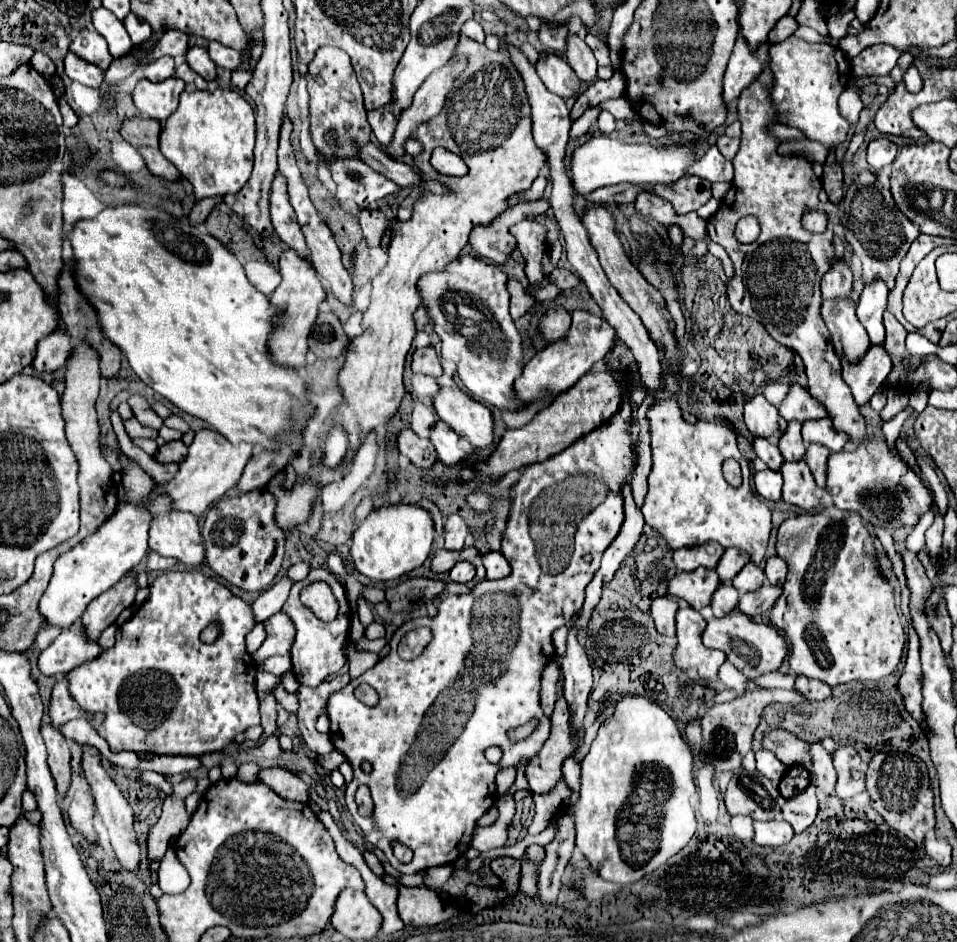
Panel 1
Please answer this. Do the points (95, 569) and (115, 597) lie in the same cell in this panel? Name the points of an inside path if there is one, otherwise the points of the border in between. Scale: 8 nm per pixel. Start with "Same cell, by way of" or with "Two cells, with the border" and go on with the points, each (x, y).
Two cells, with the border (81, 618), (88, 604), (92, 603), (92, 600), (103, 595), (110, 588), (115, 587), (121, 579), (124, 579), (124, 576), (131, 572), (136, 572)

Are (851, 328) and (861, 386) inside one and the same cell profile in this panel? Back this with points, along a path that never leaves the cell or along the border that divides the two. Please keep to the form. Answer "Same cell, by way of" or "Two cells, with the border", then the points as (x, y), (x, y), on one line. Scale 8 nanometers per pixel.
Two cells, with the border (845, 360), (849, 363), (855, 363), (855, 361), (858, 361), (868, 351), (868, 348), (870, 347), (871, 343)

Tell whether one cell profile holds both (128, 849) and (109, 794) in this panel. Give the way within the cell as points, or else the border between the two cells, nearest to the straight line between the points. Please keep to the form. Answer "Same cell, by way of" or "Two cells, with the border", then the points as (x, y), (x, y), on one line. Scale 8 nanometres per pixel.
Same cell, by way of (118, 822)

